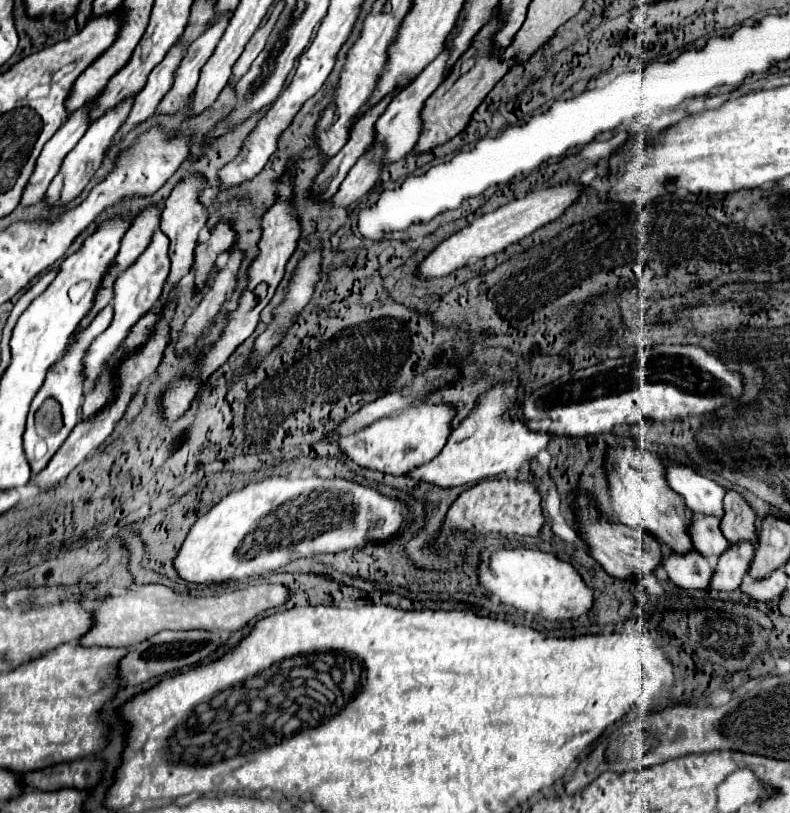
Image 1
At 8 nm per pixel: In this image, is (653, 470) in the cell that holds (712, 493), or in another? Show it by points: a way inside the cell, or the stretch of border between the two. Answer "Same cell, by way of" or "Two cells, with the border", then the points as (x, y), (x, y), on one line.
Two cells, with the border (663, 460), (665, 477), (670, 488), (680, 494), (681, 497), (684, 497), (686, 506), (693, 512), (693, 515)

